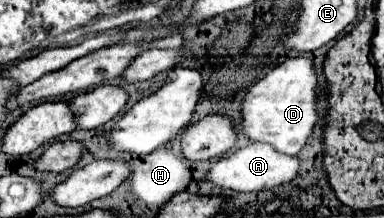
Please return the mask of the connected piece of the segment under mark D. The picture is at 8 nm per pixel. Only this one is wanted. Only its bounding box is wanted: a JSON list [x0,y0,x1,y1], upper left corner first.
[242,57,318,155]

